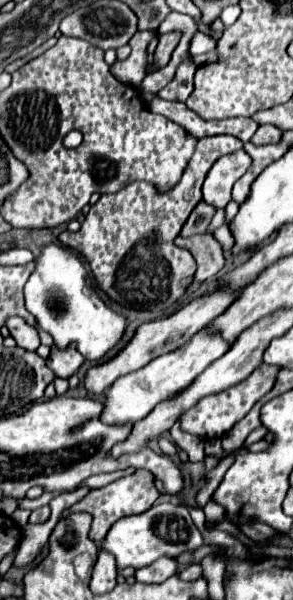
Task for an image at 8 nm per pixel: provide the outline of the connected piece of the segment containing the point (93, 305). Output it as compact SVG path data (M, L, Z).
M51 242L41 248L39 256L35 258L35 270L31 272L23 292L27 310L37 318L37 326L49 332L55 340L55 346L61 350L69 344L75 344L79 354L91 362L97 362L113 346L117 346L125 334L127 318L103 304L91 286L89 272L85 270L81 258L65 246Z

